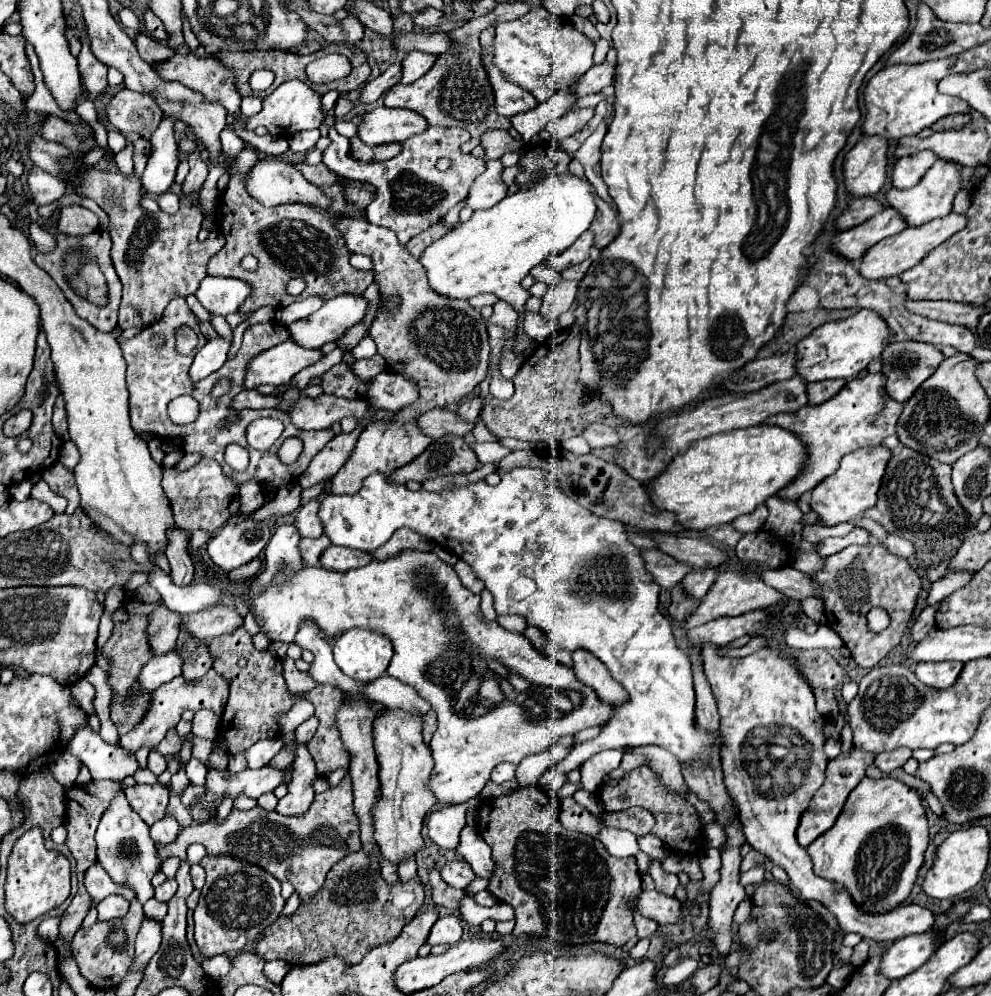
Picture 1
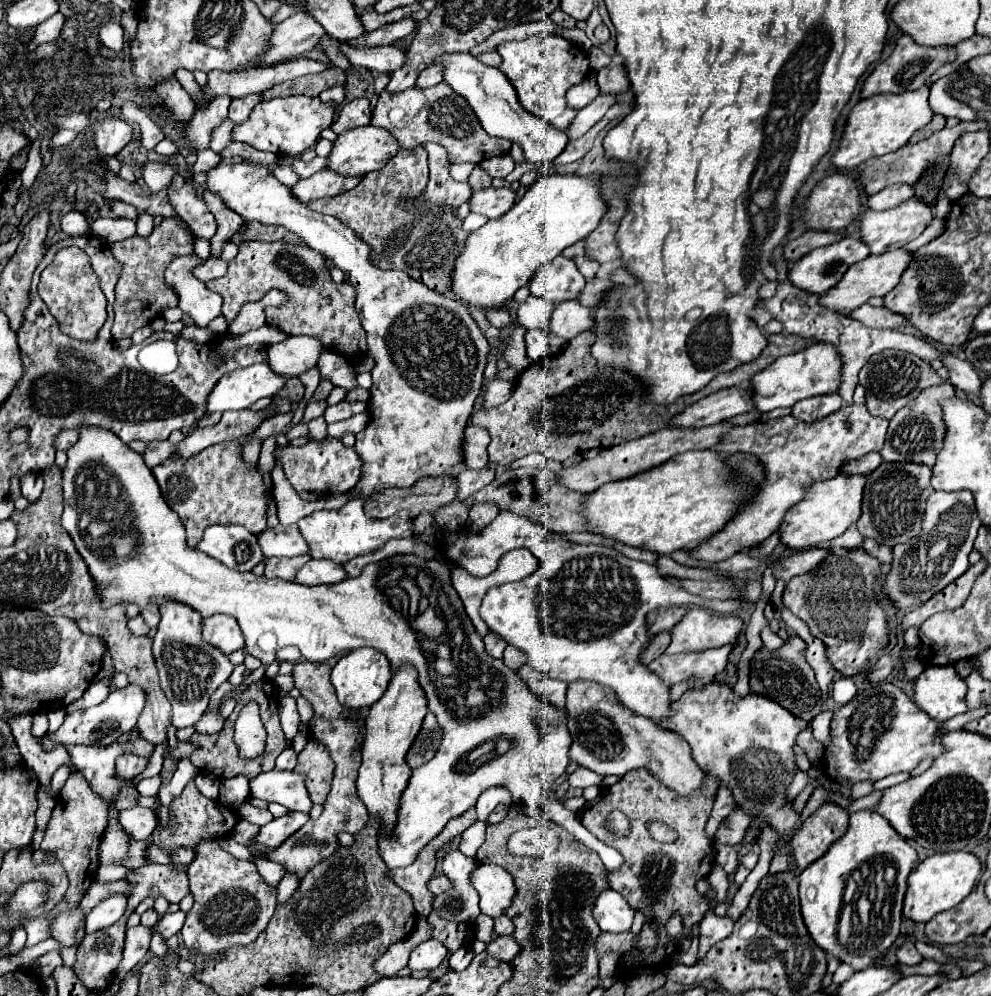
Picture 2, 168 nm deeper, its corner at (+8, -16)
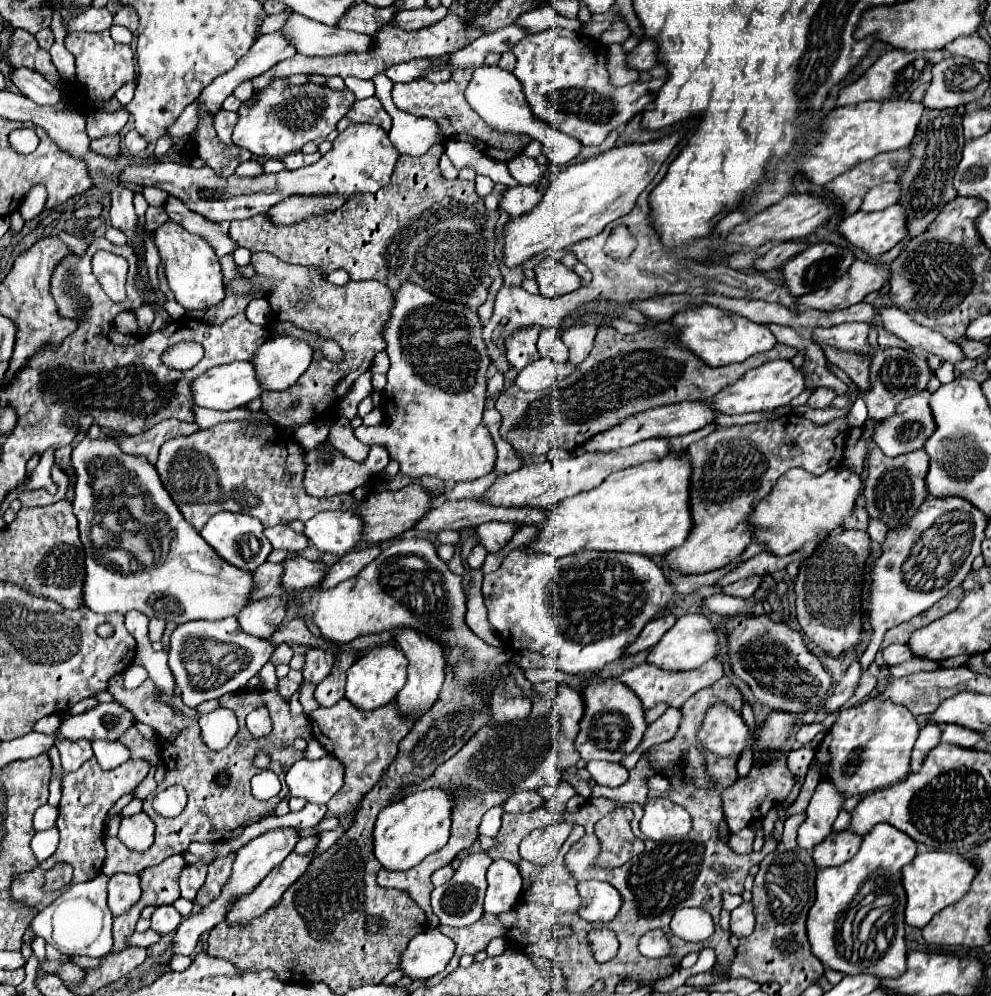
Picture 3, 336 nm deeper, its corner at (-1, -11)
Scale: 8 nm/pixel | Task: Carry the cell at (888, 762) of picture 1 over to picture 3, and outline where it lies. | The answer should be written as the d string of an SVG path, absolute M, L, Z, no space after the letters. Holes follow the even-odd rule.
M822 779L806 809L808 817L798 829L798 847L812 851L814 845L822 843L832 831L832 823L842 811L846 797L828 781Z

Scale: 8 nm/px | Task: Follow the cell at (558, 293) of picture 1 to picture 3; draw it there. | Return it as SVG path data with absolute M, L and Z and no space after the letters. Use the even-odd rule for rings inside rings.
M542 329L538 337L538 353L540 357L548 357L554 363L566 363L568 361L568 349L564 347L560 333L554 329Z

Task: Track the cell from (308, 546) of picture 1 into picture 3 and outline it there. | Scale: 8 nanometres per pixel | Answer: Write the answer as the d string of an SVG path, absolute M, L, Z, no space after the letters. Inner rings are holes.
M288 553L288 557L282 561L282 563L262 563L256 571L254 571L254 579L256 579L256 585L260 587L260 591L256 593L256 599L260 597L268 597L268 595L274 595L276 589L280 587L280 579L284 575L284 567L286 567L286 561L290 559L296 559L298 553Z

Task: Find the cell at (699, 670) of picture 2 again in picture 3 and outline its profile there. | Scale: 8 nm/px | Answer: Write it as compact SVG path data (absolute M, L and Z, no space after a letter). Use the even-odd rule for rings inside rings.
M714 657L708 663L700 665L698 669L692 669L692 671L666 671L662 667L654 667L652 663L642 663L642 665L636 665L628 671L624 671L618 679L622 683L628 683L628 687L632 687L632 691L636 691L636 695L644 703L644 709L650 709L660 701L668 703L670 707L682 707L682 703L686 703L686 699L690 699L700 689L716 683L720 677L724 677L722 659Z

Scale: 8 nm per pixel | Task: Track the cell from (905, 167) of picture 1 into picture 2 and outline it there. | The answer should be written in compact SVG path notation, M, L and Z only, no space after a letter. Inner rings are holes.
M909 184L887 186L881 192L869 196L867 206L871 210L889 210L889 208L895 208L895 206L899 206L901 202L905 202L905 200L909 200L913 196L913 190L911 188L913 186L909 186Z

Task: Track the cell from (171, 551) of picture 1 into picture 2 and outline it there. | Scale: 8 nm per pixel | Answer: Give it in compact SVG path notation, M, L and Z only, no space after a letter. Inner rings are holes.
M167 602L161 606L161 622L153 638L153 656L159 670L161 688L173 706L175 728L193 726L205 712L211 694L233 672L233 664L229 662L229 658L223 652L219 652L219 648L203 640L201 626L203 616L193 608L179 602Z

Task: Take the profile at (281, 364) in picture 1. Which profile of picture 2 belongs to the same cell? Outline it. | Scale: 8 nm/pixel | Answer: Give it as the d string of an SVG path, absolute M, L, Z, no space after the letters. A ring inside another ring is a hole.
M265 362L227 372L221 376L221 380L211 390L211 396L207 398L207 412L249 408L259 398L275 396L285 382L287 378L271 372Z

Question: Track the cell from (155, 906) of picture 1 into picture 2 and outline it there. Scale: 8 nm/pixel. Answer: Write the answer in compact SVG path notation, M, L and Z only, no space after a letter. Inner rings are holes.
M141 924L137 928L127 930L123 960L119 962L119 968L115 970L117 980L123 980L127 976L127 972L131 972L143 960L143 956L149 950L149 940L151 940L151 930Z

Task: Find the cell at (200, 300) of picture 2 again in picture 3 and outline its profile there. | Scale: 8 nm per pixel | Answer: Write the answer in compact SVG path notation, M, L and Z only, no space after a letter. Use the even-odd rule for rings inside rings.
M168 221L160 229L154 231L154 241L160 251L160 257L166 265L166 279L168 287L174 295L174 299L186 309L186 311L200 311L216 307L224 301L224 283L222 283L222 271L218 263L218 255L200 239L198 235L190 235L180 225Z

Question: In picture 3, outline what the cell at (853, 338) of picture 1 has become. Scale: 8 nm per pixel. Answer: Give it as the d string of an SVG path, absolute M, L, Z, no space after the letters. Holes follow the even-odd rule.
M776 359L768 361L752 371L748 371L740 381L734 385L722 389L714 399L710 399L710 405L718 413L726 415L738 415L738 413L752 413L752 411L772 411L776 407L788 405L794 397L798 397L806 387L806 375L802 367L794 367L788 359Z

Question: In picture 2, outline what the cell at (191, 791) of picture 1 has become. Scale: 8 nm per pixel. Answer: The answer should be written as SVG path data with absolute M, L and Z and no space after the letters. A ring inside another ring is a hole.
M201 840L197 850L199 856L189 864L189 890L195 902L181 930L185 946L203 956L217 956L229 946L251 944L265 930L275 912L277 888L271 888L261 878L255 864L237 860L225 852L217 840ZM247 896L251 902L247 902Z

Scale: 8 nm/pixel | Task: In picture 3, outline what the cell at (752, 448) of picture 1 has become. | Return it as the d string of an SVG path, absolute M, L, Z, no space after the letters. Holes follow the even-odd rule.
M686 451L666 455L656 463L642 463L616 471L598 487L568 497L550 511L540 535L528 545L532 551L546 551L564 557L582 549L626 551L660 557L680 547L694 529L690 509L692 461Z

